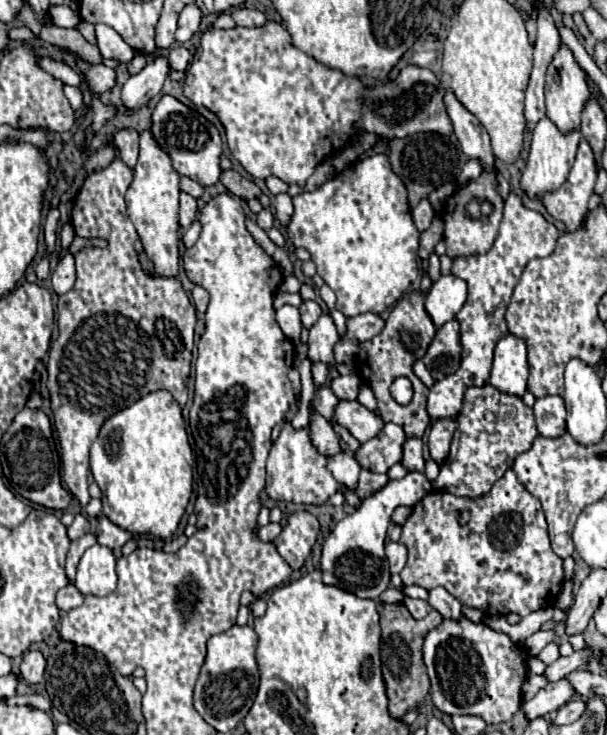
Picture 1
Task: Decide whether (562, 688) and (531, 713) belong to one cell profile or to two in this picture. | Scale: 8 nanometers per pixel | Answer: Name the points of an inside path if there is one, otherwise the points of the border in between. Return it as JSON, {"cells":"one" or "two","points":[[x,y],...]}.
{"cells":"one","points":[[549,705]]}

